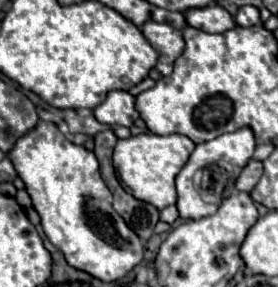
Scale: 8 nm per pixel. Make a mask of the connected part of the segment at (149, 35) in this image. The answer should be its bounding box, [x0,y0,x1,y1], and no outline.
[142,21,184,64]

